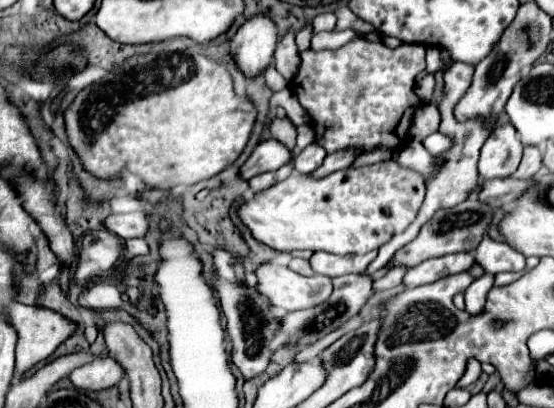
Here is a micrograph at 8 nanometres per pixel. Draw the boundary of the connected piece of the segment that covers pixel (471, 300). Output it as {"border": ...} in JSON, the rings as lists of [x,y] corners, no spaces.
{"border":[[[485,273],[482,277],[475,280],[475,283],[465,291],[465,303],[467,303],[467,311],[471,315],[477,315],[481,313],[481,309],[485,307],[485,299],[487,299],[487,293],[489,289],[493,287],[494,275]]]}

